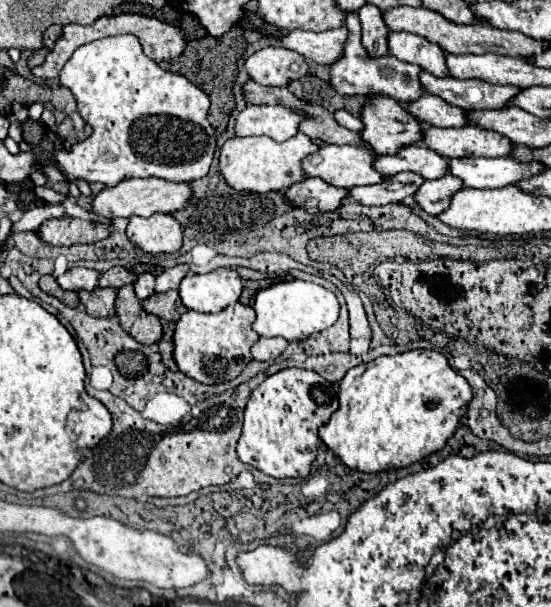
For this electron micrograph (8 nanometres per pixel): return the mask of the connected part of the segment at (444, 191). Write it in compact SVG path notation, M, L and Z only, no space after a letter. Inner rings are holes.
M446 174L444 178L438 180L426 180L418 188L414 198L422 210L438 216L438 212L444 212L450 206L450 196L454 196L454 192L458 190L462 190L462 180Z

